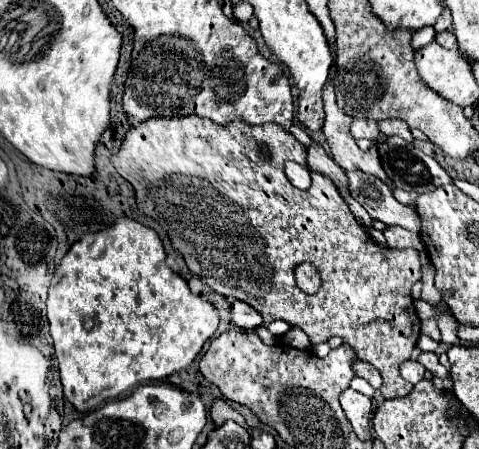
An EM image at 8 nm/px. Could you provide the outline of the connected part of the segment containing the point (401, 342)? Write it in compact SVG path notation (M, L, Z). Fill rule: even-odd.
M189 115L189 117L171 117L171 119L163 119L163 117L155 117L155 119L149 119L149 121L143 121L135 127L131 127L125 135L125 141L119 149L117 155L113 155L113 165L117 169L117 173L127 179L133 189L135 189L135 195L137 195L137 207L153 217L163 229L167 229L167 235L173 243L173 249L177 249L189 271L193 275L197 275L199 279L203 279L203 283L207 283L213 291L217 291L219 295L227 297L227 299L239 299L239 301L245 301L249 303L253 309L257 309L263 317L265 323L271 323L275 319L283 319L287 321L289 325L293 327L299 327L303 333L307 333L307 337L311 339L311 343L325 343L329 341L331 337L341 337L345 343L349 343L357 357L361 361L367 361L371 363L383 377L383 385L381 385L381 393L385 399L395 399L395 397L405 397L411 393L413 385L411 383L405 383L405 379L401 379L399 375L399 365L403 361L407 361L411 357L411 351L413 347L417 345L417 339L419 339L419 317L415 313L415 307L413 307L413 299L411 299L411 287L413 283L419 281L419 275L421 275L421 269L419 269L419 253L415 249L385 249L385 247L379 247L371 237L369 233L355 221L355 217L351 215L349 207L345 205L343 197L339 195L337 187L333 185L333 181L317 171L311 171L311 177L313 177L313 183L307 191L299 191L295 189L289 179L285 177L285 171L283 171L283 165L285 161L295 161L295 163L301 163L301 165L307 165L307 149L291 135L287 133L283 127L277 127L275 123L265 123L265 125L247 125L247 123L241 123L241 121L233 121L229 125L217 125L209 119L203 119L203 117L197 117L197 115ZM259 145L267 145L269 147L269 157L271 159L265 159L259 151ZM301 263L311 263L315 265L315 269L319 269L319 275L321 275L321 287L315 295L307 295L305 291L301 291L295 283L295 269L301 265Z

